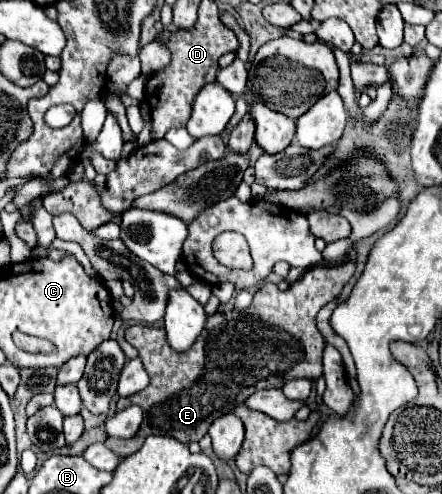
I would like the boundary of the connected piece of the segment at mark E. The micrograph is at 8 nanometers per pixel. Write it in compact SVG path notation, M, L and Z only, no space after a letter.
M356 261L330 267L314 265L298 281L290 283L286 291L280 291L274 283L264 283L248 309L210 315L194 347L184 353L174 353L168 347L164 329L150 325L128 327L126 341L138 349L150 375L150 385L140 393L118 399L116 409L122 411L136 403L144 409L144 421L134 437L106 441L104 445L118 457L136 453L148 435L166 435L188 445L200 441L214 419L234 411L254 391L280 389L298 377L318 379L322 375L324 339L316 329L316 313L338 297L354 271Z

